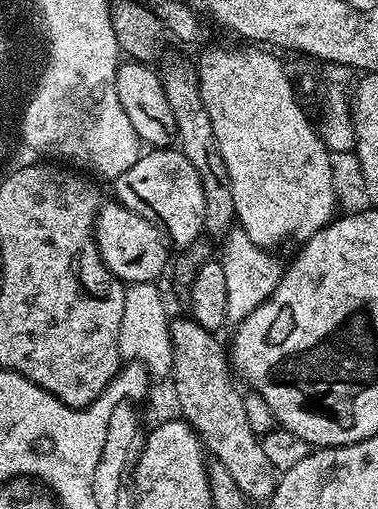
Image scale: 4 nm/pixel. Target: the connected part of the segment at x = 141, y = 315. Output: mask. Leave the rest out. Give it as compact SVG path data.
M155 283L130 284L124 290L122 326L118 330L118 350L121 361L141 364L149 377L171 377L174 350L170 338L170 315L164 305L164 296Z

